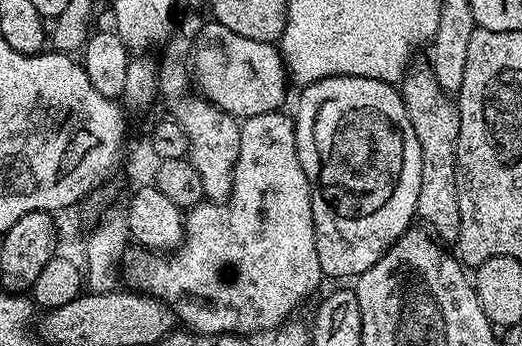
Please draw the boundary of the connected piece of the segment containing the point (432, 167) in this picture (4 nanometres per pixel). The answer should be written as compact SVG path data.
M428 68L409 69L398 89L404 97L406 116L410 116L410 128L414 128L414 136L418 136L418 148L422 148L422 184L418 184L416 218L424 221L421 223L437 239L455 239L460 223L456 183L456 141L460 127L457 107Z

